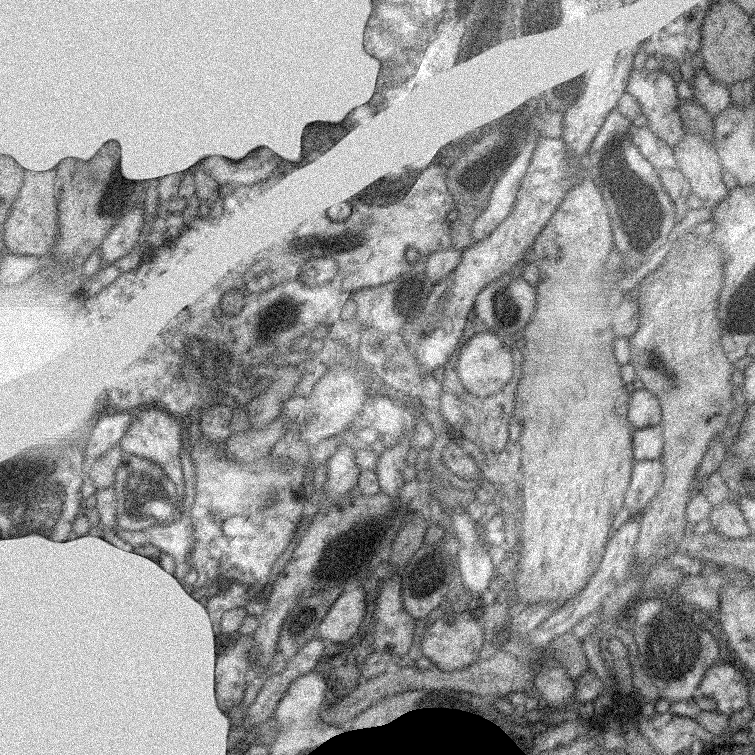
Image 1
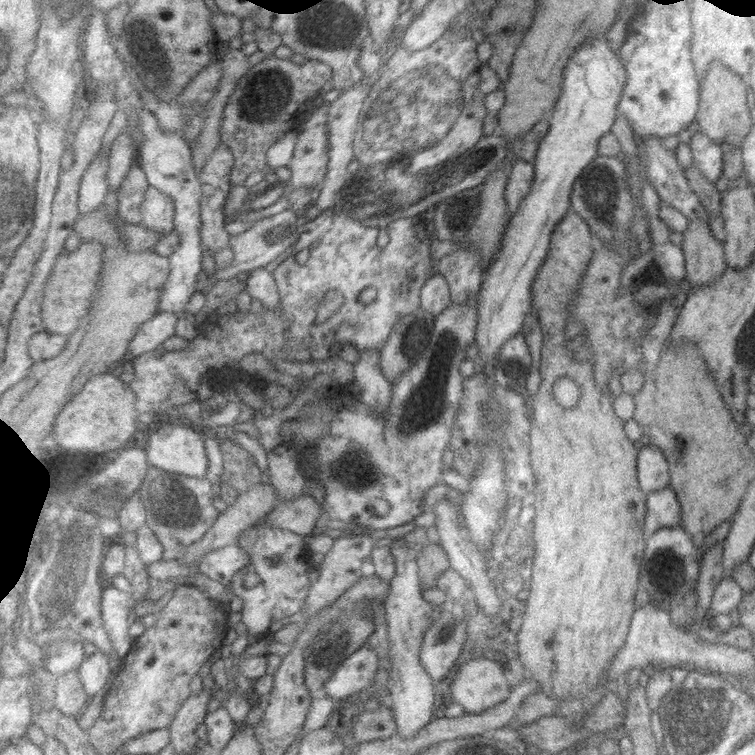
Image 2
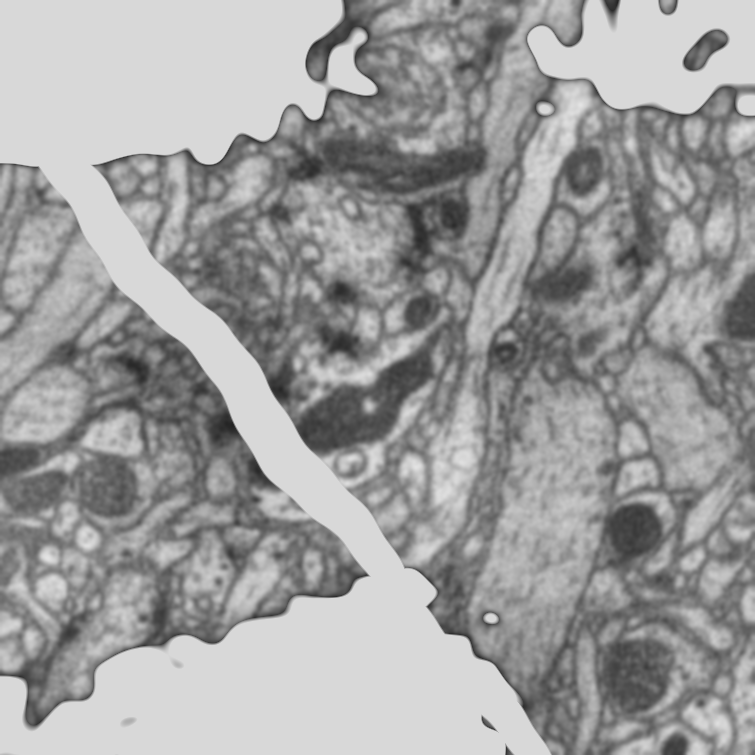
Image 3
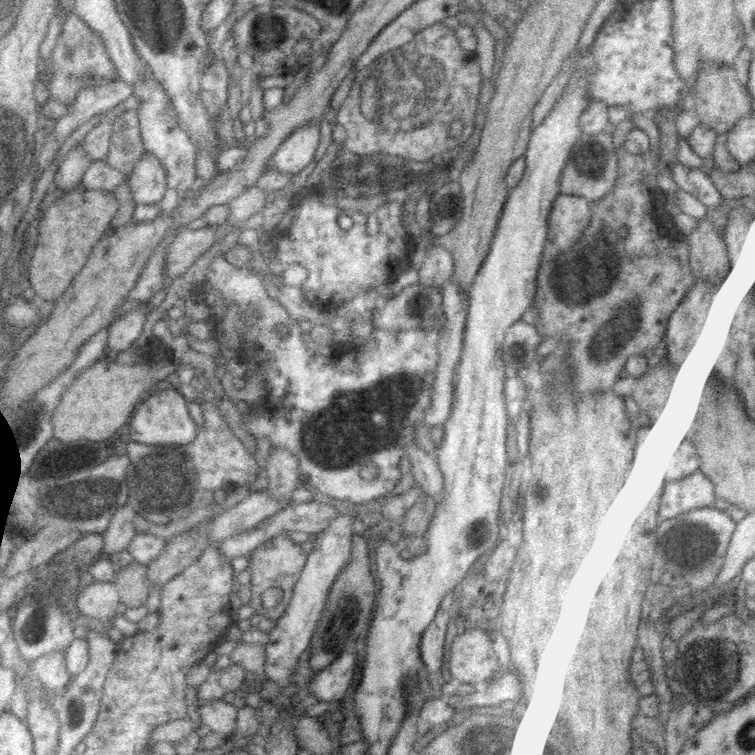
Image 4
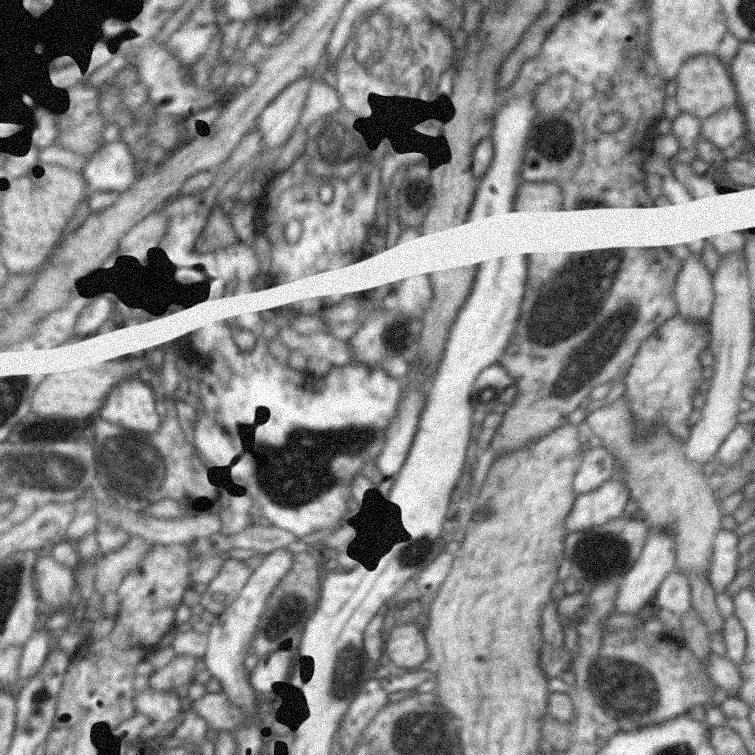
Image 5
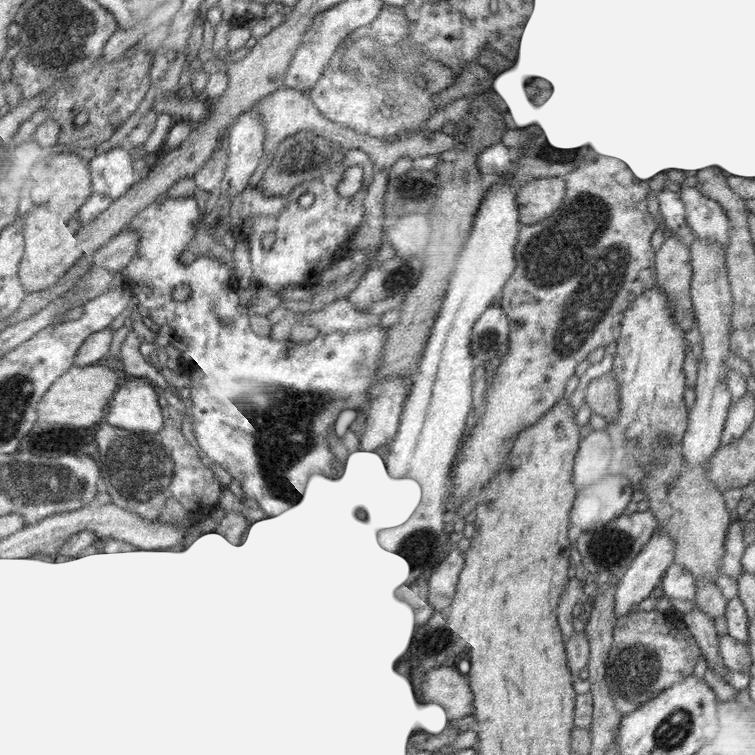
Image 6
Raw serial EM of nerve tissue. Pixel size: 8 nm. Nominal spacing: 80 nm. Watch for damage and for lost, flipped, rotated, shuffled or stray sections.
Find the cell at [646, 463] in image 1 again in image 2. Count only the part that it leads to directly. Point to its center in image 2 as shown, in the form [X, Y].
[669, 565]

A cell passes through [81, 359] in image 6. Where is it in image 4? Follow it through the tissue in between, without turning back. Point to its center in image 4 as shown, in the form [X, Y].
[128, 328]

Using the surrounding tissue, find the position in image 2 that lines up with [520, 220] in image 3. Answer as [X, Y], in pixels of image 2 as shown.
[528, 215]

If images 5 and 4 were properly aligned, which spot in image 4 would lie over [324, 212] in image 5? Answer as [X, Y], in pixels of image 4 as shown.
[348, 236]

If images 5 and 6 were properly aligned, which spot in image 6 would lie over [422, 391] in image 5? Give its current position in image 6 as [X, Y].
[422, 338]

